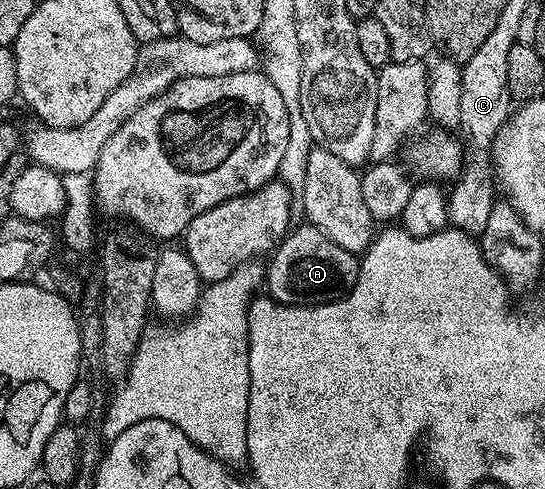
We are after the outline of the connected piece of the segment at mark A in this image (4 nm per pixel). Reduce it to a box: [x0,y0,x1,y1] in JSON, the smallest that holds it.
[264,223,359,305]

